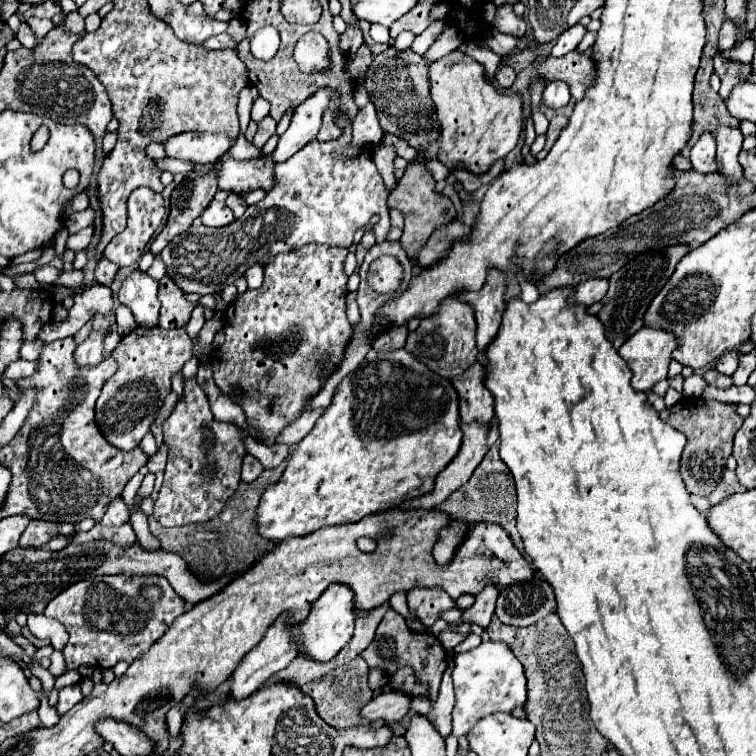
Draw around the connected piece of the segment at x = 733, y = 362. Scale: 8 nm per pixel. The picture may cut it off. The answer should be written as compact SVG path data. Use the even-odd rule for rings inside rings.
M735 349L735 351L727 351L725 355L719 357L719 361L715 363L715 367L723 373L723 375L733 375L735 373L735 367L739 367L739 357L741 353Z

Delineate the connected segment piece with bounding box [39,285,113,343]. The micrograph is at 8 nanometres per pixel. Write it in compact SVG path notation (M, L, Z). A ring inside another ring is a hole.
M55 285L53 293L57 295L57 299L73 297L75 305L69 309L69 317L65 321L61 323L53 321L47 327L43 327L43 331L39 333L39 339L45 343L73 337L95 313L107 315L109 311L113 311L113 295L111 295L111 289L105 285L93 285L81 293L75 293L71 287Z

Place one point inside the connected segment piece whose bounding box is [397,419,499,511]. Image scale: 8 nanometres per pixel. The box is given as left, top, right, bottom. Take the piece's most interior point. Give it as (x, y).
(477, 439)

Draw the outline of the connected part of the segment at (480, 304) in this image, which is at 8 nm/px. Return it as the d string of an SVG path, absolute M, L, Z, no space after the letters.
M497 269L487 271L485 287L479 291L459 291L455 293L455 299L471 305L475 309L475 321L477 321L477 347L483 353L485 347L491 343L491 339L497 335L497 329L501 325L501 315L505 311L505 279L503 273L499 275Z

